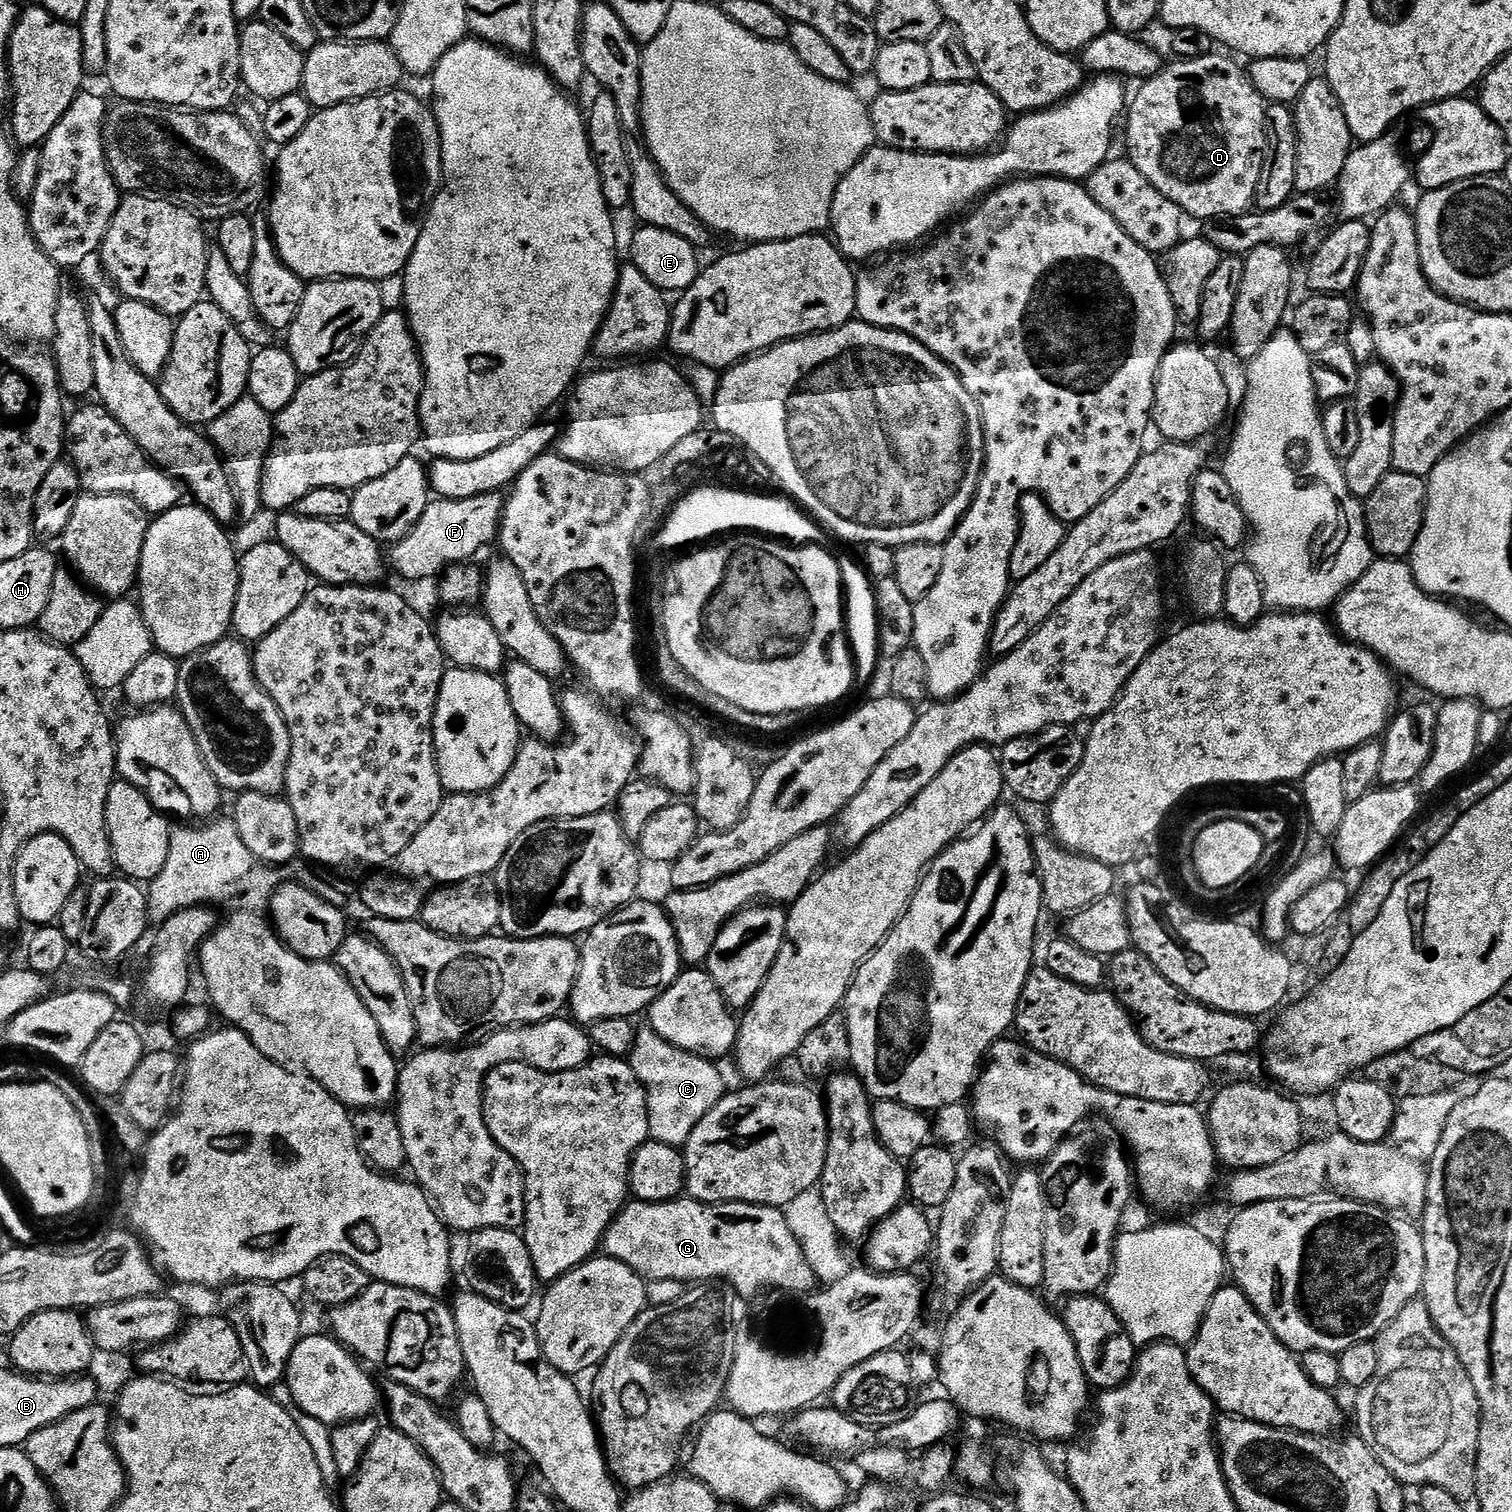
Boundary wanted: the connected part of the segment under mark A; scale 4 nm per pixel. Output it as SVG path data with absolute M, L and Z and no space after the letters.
M212 818L201 828L172 828L170 854L166 854L166 866L162 874L155 876L147 885L148 919L153 925L166 923L183 908L236 904L241 912L263 913L272 903L272 895L285 882L295 882L321 896L330 906L347 909L348 896L335 888L328 880L315 876L311 867L300 862L273 866L256 860L242 838L238 838L236 823L230 818Z

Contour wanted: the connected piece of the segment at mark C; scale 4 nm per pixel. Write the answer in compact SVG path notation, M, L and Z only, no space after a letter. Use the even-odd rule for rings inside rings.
M650 1026L636 1033L636 1041L630 1053L634 1074L648 1099L648 1134L660 1144L683 1146L690 1138L694 1126L714 1110L714 1106L726 1095L724 1076L710 1060L690 1054L662 1038Z

